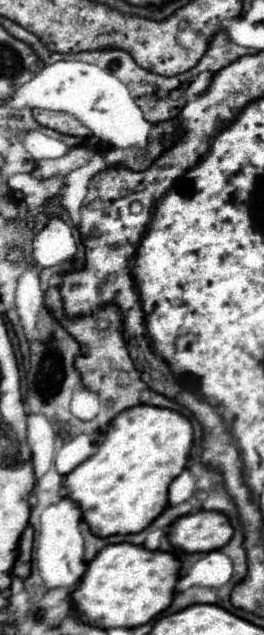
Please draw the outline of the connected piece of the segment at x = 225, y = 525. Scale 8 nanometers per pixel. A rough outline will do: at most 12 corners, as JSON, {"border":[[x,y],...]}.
{"border":[[192,511],[170,531],[186,553],[222,549],[234,535],[220,511]]}

